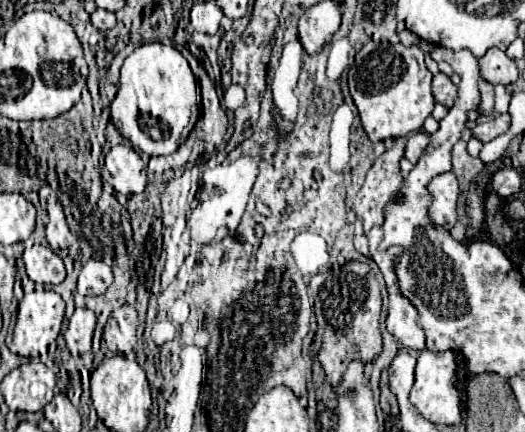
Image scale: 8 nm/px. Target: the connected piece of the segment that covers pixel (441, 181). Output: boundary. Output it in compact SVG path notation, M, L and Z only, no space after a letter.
M454 172L438 174L430 182L428 190L434 198L432 206L430 206L432 222L450 230L456 224L456 200L458 200L458 194L460 194L458 192L458 180L456 180Z

